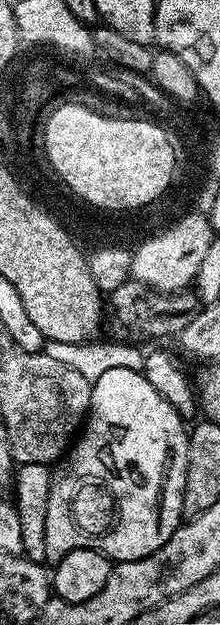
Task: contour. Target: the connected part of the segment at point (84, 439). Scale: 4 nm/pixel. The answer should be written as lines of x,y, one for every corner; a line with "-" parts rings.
106,369
92,383
92,405
88,408
86,422
75,440
74,446
59,460
52,476
52,488
50,489
50,505
46,509
46,560
55,561
61,559
66,553
70,553
79,547
89,547
95,551
101,551
113,561
123,559
141,559
166,545
176,528
182,522
184,510
182,509
182,493
186,485
186,453
188,452
188,431
185,420
162,397
162,393
154,390
154,385
146,381
146,377
139,370
130,369

